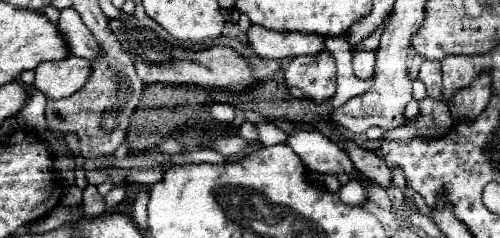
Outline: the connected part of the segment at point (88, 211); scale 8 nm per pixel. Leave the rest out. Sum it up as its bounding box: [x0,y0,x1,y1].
[82,185,106,219]

